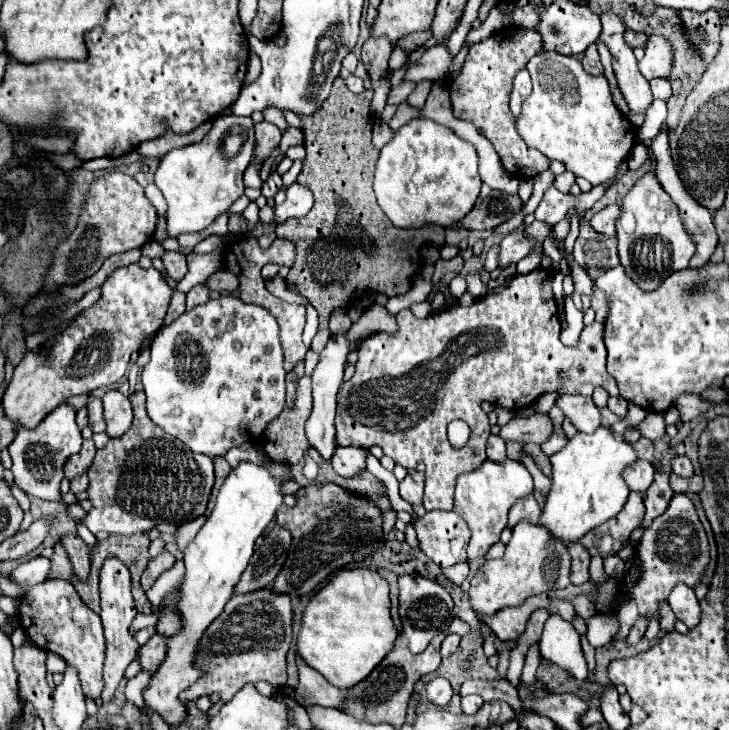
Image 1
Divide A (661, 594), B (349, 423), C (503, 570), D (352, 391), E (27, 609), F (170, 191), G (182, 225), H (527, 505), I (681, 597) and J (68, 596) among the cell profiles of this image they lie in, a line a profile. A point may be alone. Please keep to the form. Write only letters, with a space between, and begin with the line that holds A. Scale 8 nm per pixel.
A
B D
C
E J
F G
H
I

